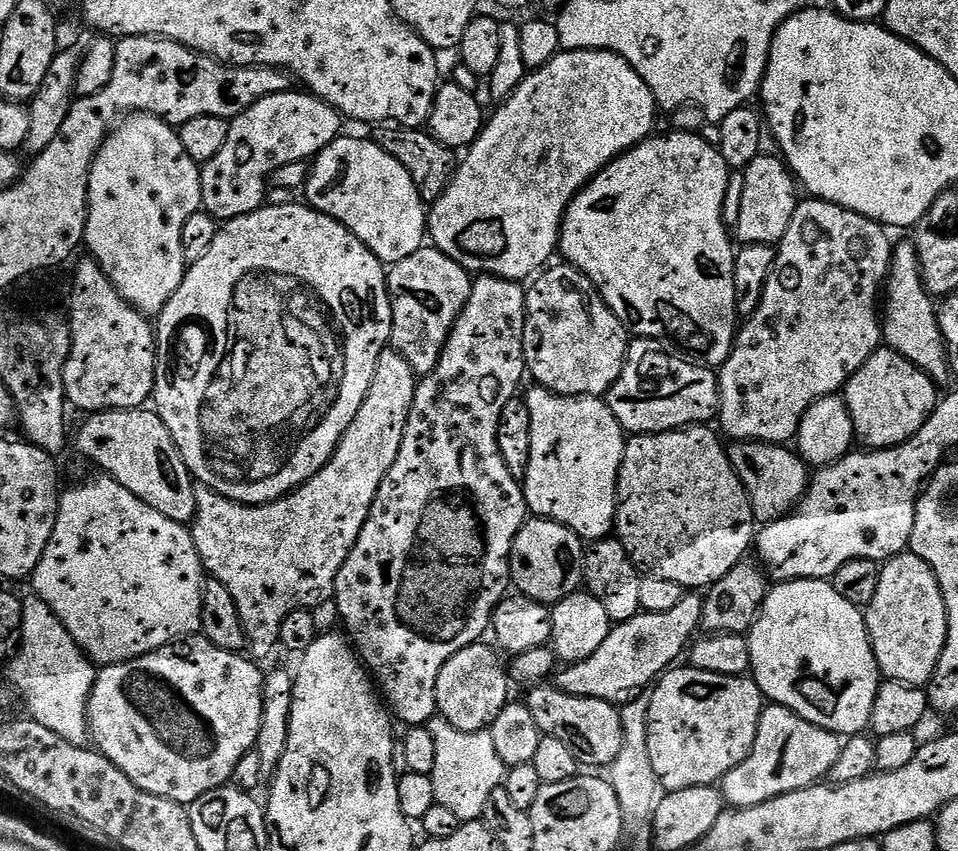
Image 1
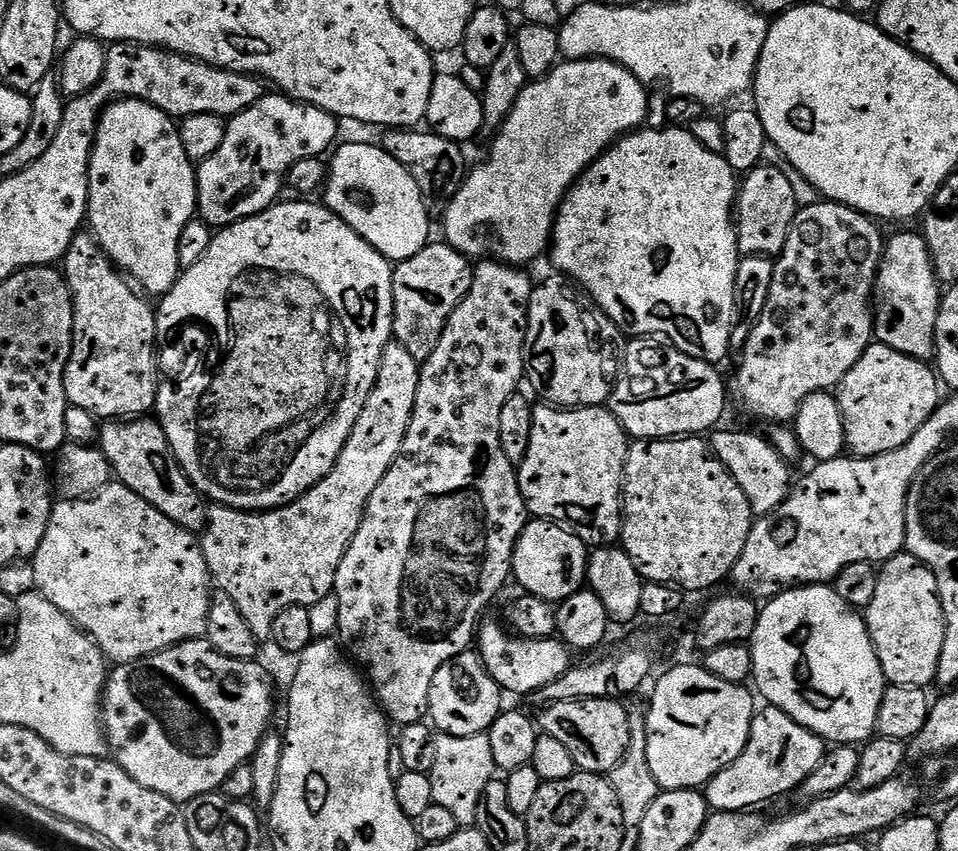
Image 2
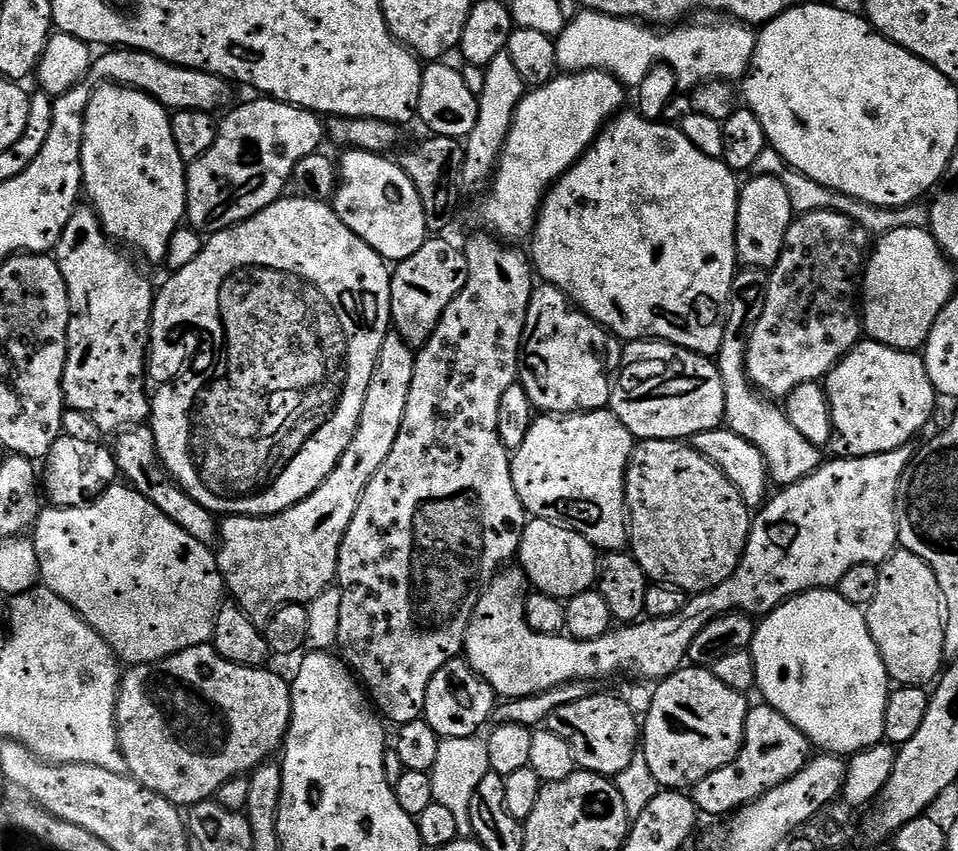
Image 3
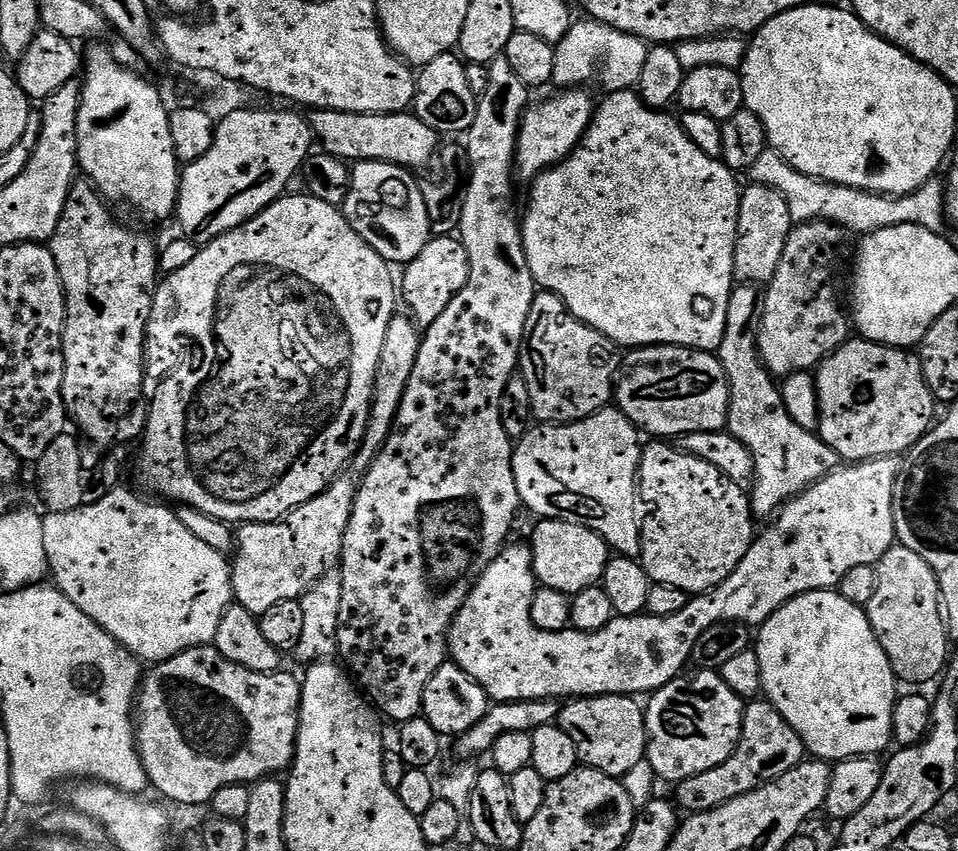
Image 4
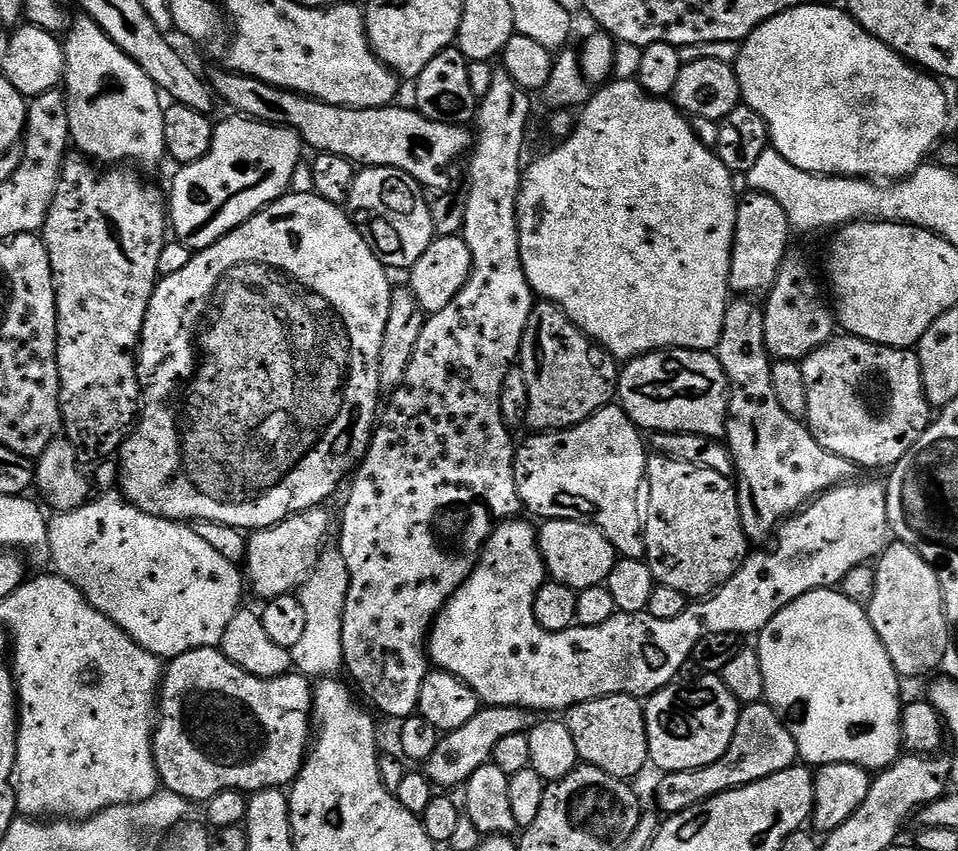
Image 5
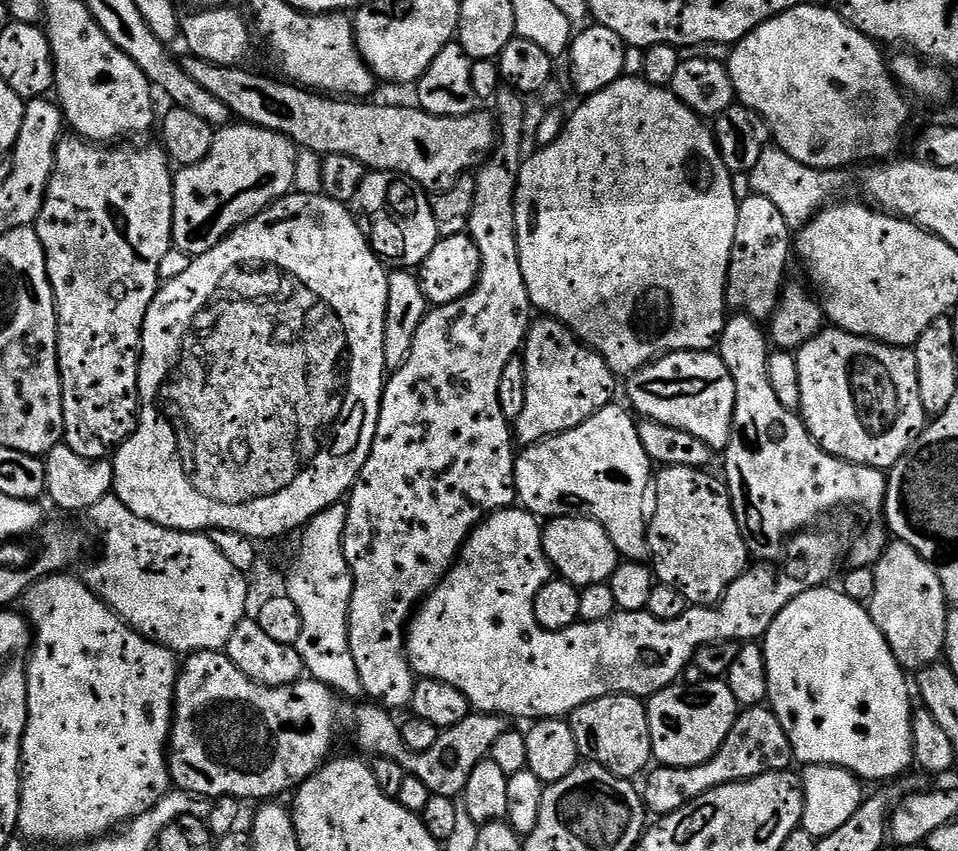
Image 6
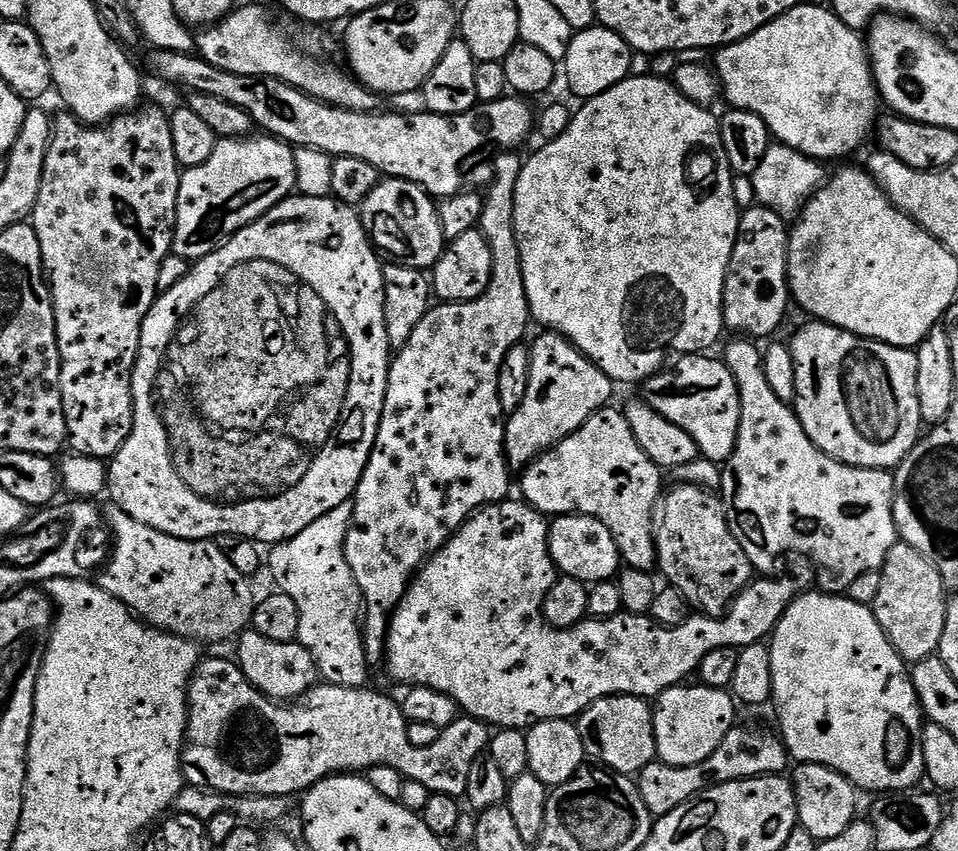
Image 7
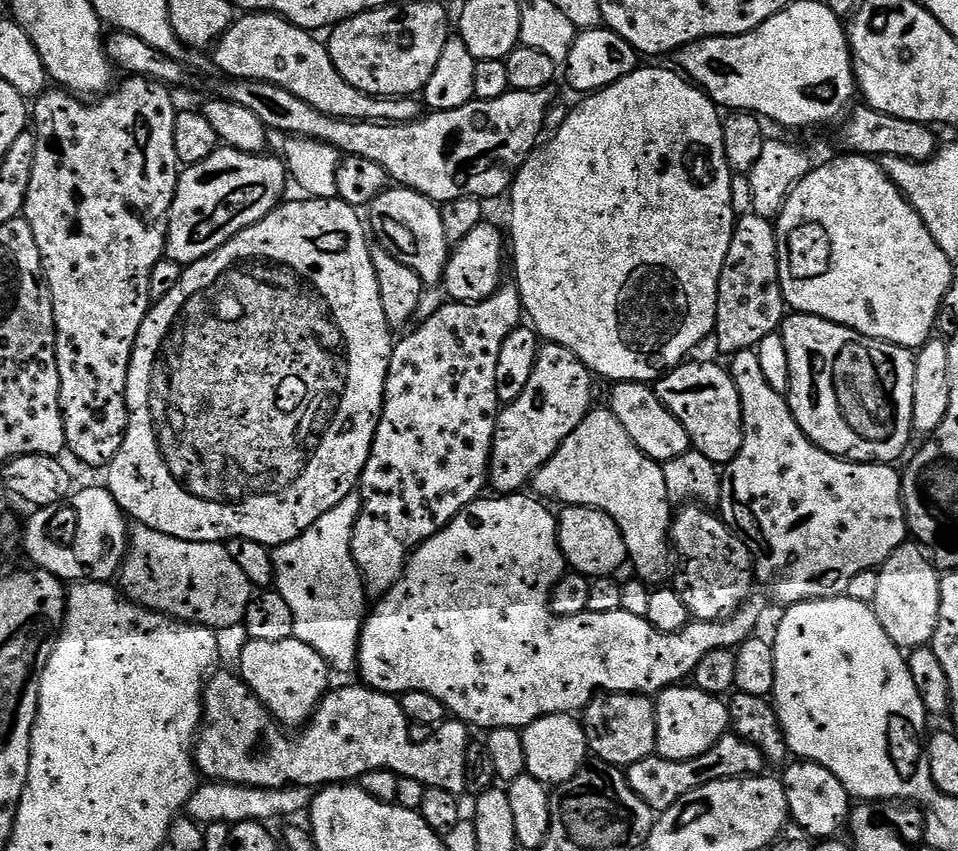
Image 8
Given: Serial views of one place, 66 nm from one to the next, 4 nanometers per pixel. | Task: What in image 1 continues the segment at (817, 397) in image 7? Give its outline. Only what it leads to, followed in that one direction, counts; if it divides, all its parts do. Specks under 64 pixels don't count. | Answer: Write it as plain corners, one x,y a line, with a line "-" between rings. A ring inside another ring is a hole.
881,346
855,374
848,379
848,383
842,389
844,405
848,407
848,413
852,419
852,425
856,431
856,440
865,449
879,450
893,448
902,442
906,442
928,421
928,416
933,412
938,403
937,385
920,368
915,368
902,354
898,354
892,348

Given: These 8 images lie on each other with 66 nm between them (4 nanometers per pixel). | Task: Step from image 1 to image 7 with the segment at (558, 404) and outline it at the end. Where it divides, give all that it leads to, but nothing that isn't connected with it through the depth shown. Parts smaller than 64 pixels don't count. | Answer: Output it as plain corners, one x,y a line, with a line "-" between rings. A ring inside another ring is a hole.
612,407
599,408
574,434
533,460
523,469
520,488
524,491
523,499
536,511
543,512
545,517
578,515
602,522
602,526
606,526
606,530
610,530
610,534
616,538
621,561
634,570
652,572
658,564
654,525
658,520
658,505
662,500
662,469
648,457
646,450
642,450
638,438
634,438
634,430
627,415
621,409
619,412

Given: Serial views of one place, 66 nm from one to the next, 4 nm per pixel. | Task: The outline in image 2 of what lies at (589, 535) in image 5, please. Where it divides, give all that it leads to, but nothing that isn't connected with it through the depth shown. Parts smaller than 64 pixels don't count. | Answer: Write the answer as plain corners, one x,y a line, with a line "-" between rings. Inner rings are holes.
529,519
522,534
516,540
516,549
512,551
512,576
521,584
529,596
537,596
549,602
559,602
570,598
585,587
588,575
589,549
578,537
568,531
563,524
553,524
550,520

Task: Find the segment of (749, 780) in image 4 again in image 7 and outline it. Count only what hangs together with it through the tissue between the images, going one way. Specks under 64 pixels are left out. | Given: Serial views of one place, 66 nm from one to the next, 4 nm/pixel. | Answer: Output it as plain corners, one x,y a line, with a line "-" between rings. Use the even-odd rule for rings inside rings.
733,726
730,734
722,738
722,746
718,746
710,758
694,766
670,766
663,762
653,762
638,773
636,789
642,794
642,802
646,802
646,810
650,810
652,817
670,814
670,810
682,806
682,802
692,800
695,796
701,796
707,788
735,780
753,780
756,776
780,774
789,767
788,748
775,731
751,732
748,728
740,727

